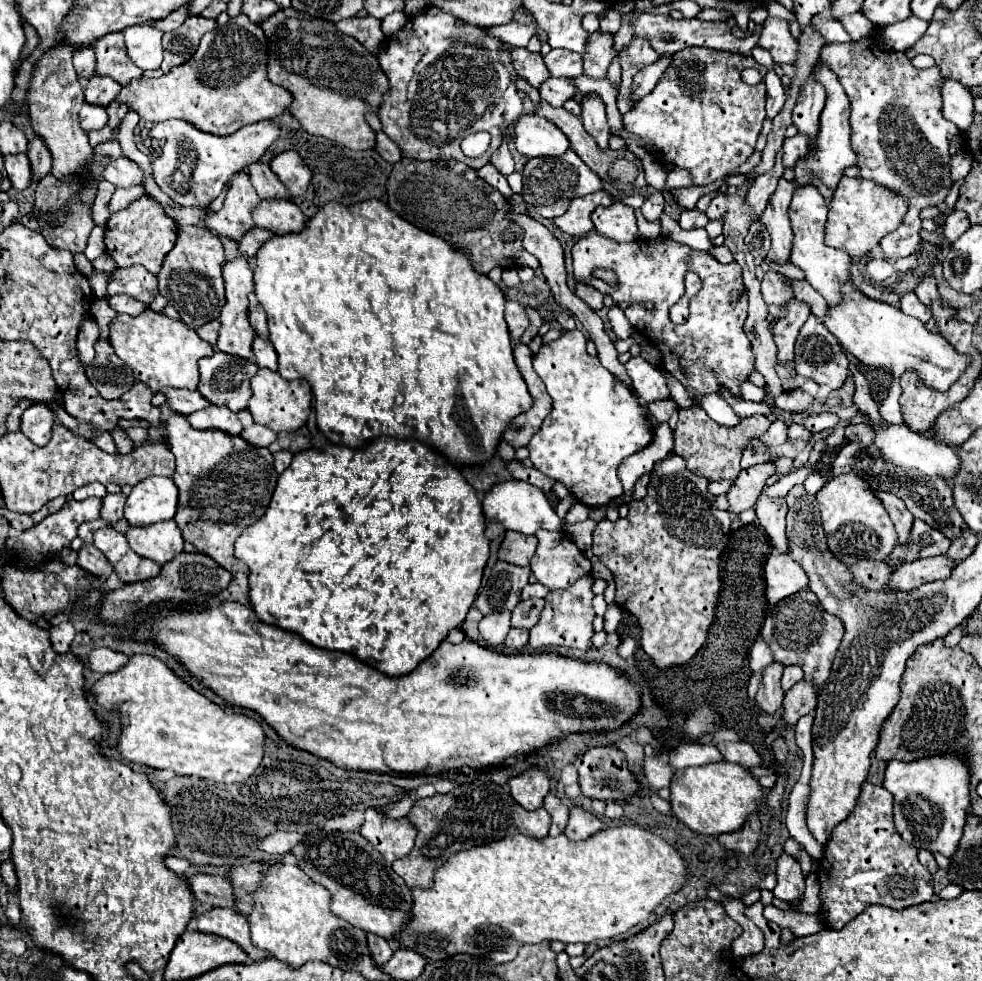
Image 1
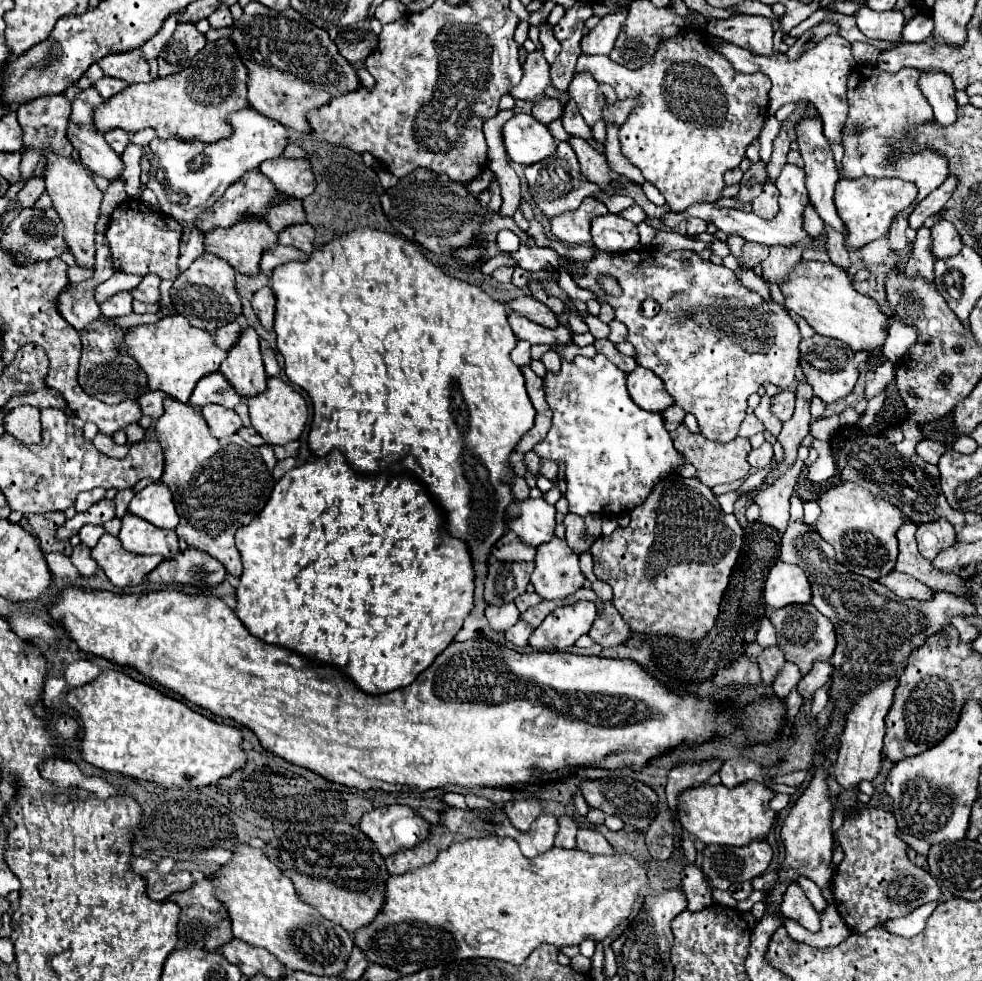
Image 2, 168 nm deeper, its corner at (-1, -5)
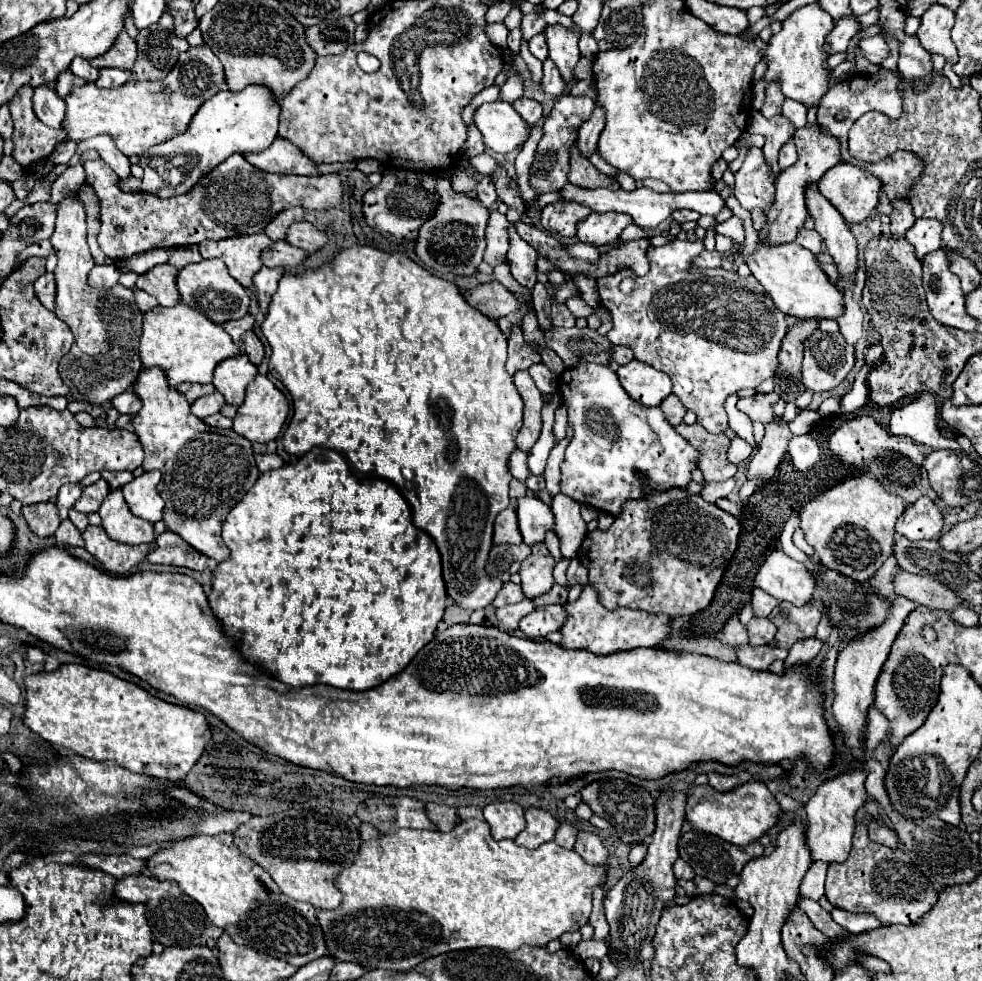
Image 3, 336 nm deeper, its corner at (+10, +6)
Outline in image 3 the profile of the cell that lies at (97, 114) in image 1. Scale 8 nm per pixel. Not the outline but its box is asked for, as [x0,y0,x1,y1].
[55,70,85,98]

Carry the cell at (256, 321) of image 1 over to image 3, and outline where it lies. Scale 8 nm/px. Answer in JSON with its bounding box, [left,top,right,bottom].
[253,268,287,314]

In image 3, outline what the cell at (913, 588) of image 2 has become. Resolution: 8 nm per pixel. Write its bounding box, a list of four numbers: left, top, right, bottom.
[895,572,963,610]

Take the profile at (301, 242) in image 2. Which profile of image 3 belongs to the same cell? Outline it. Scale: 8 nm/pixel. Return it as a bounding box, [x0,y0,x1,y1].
[287,222,329,252]

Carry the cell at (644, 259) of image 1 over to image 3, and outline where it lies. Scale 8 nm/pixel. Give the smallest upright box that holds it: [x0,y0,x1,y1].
[597,238,789,434]

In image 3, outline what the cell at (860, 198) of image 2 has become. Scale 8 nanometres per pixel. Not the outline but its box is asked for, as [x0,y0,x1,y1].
[819,162,881,224]

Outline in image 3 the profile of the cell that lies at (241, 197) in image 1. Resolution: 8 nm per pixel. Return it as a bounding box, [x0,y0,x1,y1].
[199,234,273,288]

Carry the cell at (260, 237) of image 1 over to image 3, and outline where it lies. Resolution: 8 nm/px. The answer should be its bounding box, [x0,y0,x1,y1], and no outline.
[263,240,307,268]

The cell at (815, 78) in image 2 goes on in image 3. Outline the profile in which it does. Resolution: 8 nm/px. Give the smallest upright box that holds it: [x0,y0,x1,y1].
[753,2,833,110]

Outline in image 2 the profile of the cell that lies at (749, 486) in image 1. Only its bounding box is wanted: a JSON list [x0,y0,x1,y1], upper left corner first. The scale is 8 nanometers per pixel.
[736,381,812,509]

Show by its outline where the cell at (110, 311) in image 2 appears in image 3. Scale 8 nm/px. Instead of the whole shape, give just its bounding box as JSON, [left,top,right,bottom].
[89,264,119,288]

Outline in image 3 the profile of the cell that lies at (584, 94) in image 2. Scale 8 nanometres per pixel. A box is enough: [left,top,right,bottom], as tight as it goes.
[543,24,581,80]

